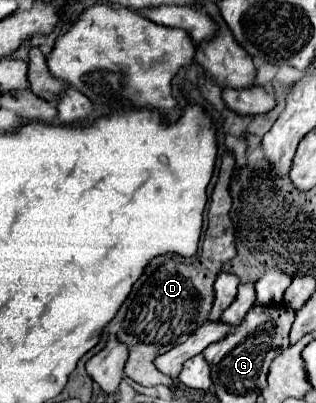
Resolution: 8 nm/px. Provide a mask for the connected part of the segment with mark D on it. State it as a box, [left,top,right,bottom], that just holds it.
[117,150,235,386]

